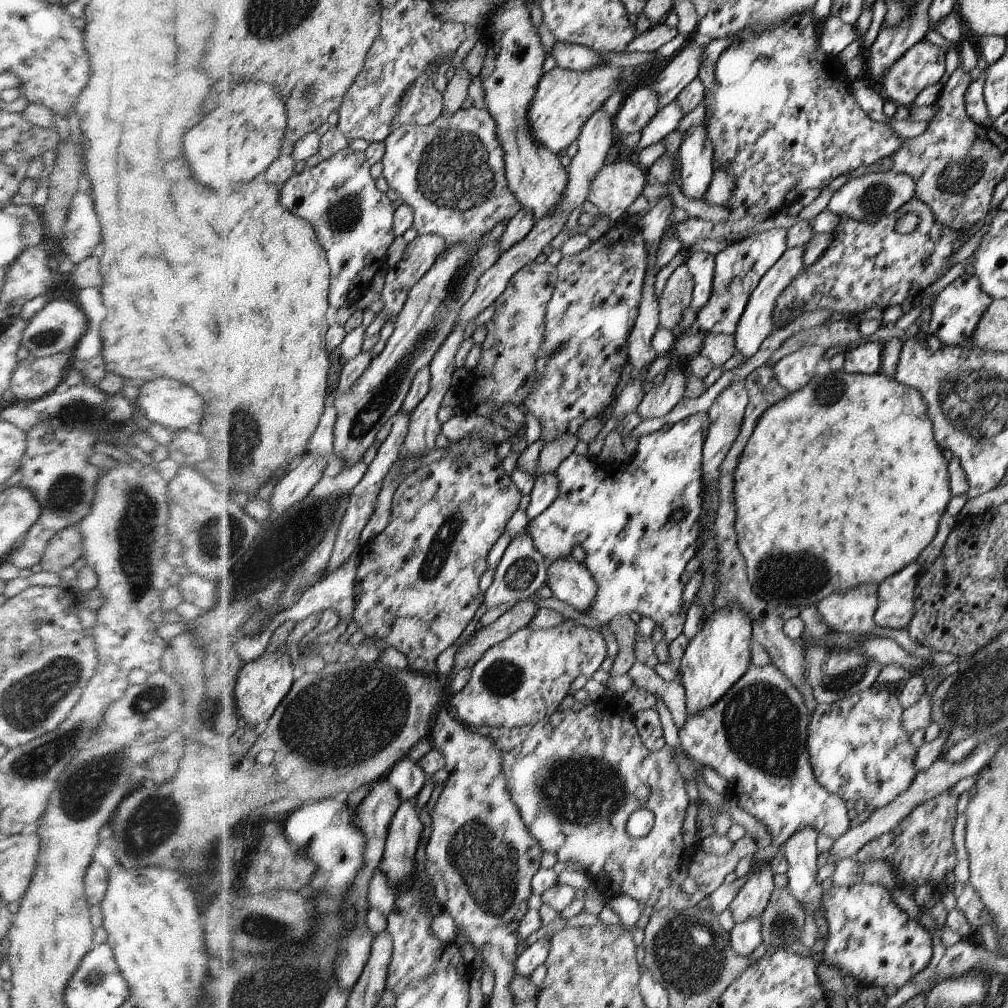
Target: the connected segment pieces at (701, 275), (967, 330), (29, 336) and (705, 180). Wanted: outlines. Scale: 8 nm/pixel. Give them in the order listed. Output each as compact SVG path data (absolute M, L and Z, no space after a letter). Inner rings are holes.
M694 252L685 264L694 278L693 298L690 306L698 315L712 296L712 284L715 281L715 256L708 252Z
M966 273L961 275L934 296L928 335L937 336L943 346L960 346L965 340L971 341L980 320L983 319L992 302L994 299L983 292L983 286L975 275Z
M54 300L46 304L28 322L21 344L28 350L30 357L50 357L65 350L73 350L86 330L88 330L88 318L78 304L68 300Z
M706 120L697 126L692 126L682 134L684 140L678 148L678 158L681 164L682 194L692 200L704 199L704 194L707 194L708 186L712 178L715 177L716 159L715 146L712 146L712 140L708 136L706 130Z

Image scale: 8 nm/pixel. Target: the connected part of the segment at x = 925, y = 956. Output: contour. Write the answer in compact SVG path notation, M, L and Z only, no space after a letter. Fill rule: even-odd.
M864 881L850 887L833 886L824 891L824 917L828 923L828 939L820 955L828 967L849 972L860 986L874 986L883 989L888 984L900 989L911 982L918 972L922 972L933 958L933 944L930 932L916 920L896 906L888 888Z

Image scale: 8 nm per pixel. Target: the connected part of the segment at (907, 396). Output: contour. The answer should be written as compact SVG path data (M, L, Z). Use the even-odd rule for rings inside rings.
M833 371L826 376L816 375L802 390L790 393L778 404L770 406L760 416L752 436L738 460L734 472L734 506L739 550L746 562L746 573L752 591L764 601L785 607L818 606L834 590L848 590L864 584L880 585L888 574L896 574L904 566L916 562L920 552L932 542L940 524L940 518L950 502L949 462L932 438L932 420L927 403L916 388L904 386L881 373L848 374Z

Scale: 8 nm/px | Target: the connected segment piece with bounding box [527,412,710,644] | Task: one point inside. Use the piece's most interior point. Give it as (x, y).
(620, 514)

